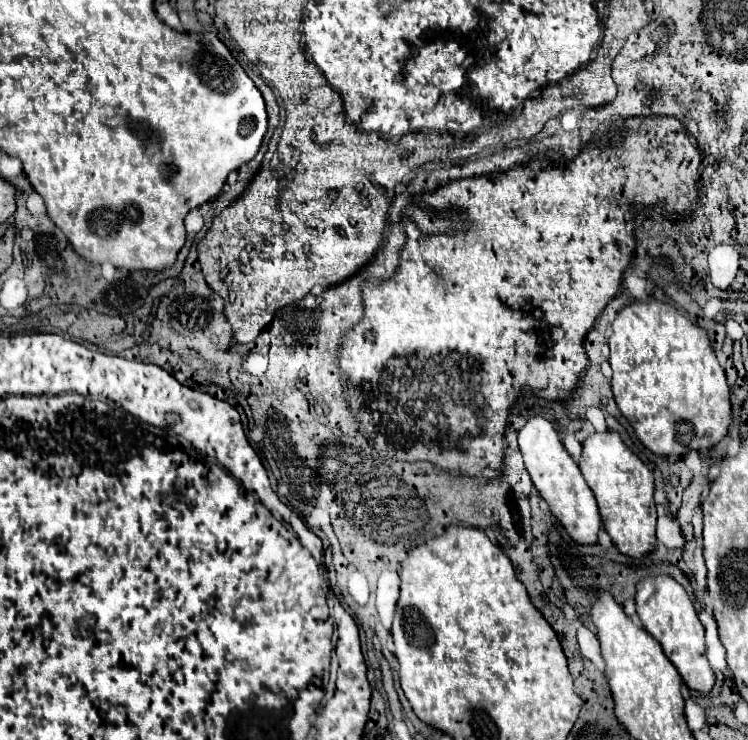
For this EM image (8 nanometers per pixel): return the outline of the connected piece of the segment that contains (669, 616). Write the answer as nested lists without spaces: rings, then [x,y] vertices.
[[[647,576],[637,584],[637,614],[643,628],[663,646],[665,656],[679,670],[683,682],[697,692],[709,692],[713,688],[713,670],[705,658],[705,636],[703,624],[699,622],[697,610],[685,592],[685,588],[671,576]]]

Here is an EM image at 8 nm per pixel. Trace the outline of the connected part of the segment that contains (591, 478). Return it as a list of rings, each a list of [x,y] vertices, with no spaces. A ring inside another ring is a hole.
[[[615,430],[591,434],[583,442],[579,466],[583,478],[587,480],[589,488],[597,498],[605,530],[609,532],[613,544],[631,558],[641,558],[643,554],[651,552],[657,544],[655,538],[657,510],[651,494],[651,486],[655,490],[653,472],[639,460],[635,452],[631,452],[631,448],[621,440],[619,432]]]

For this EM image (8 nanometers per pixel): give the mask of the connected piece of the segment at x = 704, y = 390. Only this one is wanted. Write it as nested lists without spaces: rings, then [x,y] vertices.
[[[653,296],[635,300],[619,310],[611,326],[613,334],[609,338],[609,362],[613,368],[611,386],[615,402],[621,414],[633,426],[641,444],[661,456],[683,456],[687,450],[699,452],[715,446],[727,434],[731,422],[731,402],[725,370],[715,358],[707,332],[681,314],[675,306],[659,302]]]

